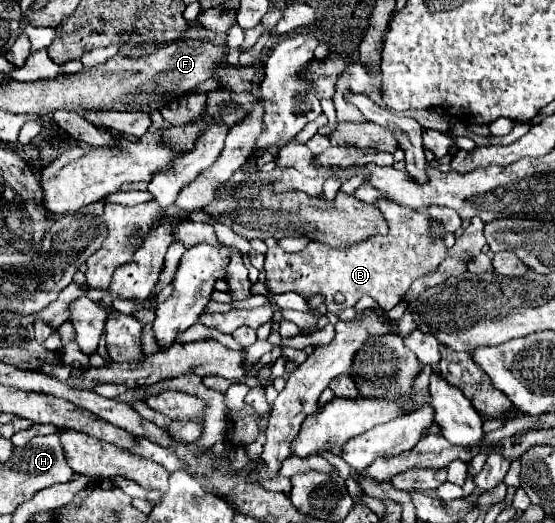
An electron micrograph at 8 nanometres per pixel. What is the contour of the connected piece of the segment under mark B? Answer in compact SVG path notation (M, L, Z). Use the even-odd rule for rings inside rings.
M380 200L374 206L390 224L390 232L386 236L372 236L362 244L340 250L328 248L320 242L308 242L308 246L296 254L288 254L280 246L270 248L264 264L266 288L270 288L272 294L298 292L306 298L312 294L322 294L324 304L334 316L338 316L344 308L354 306L362 296L374 298L382 310L390 310L402 302L402 294L406 294L410 284L426 272L438 268L448 249L440 238L434 240L430 236L428 212L416 212L386 200ZM334 296L337 303L342 303L345 298L346 302L334 304Z

